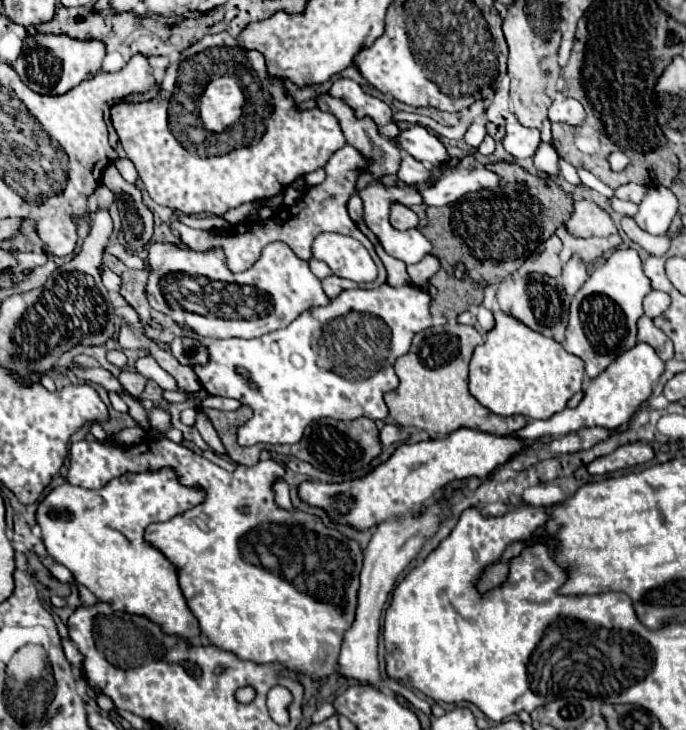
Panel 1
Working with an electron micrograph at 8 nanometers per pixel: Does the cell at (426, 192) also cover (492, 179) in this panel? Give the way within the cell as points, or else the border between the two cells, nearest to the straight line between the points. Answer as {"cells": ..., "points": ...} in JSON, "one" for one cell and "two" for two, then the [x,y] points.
{"cells":"one","points":[[472,178]]}

